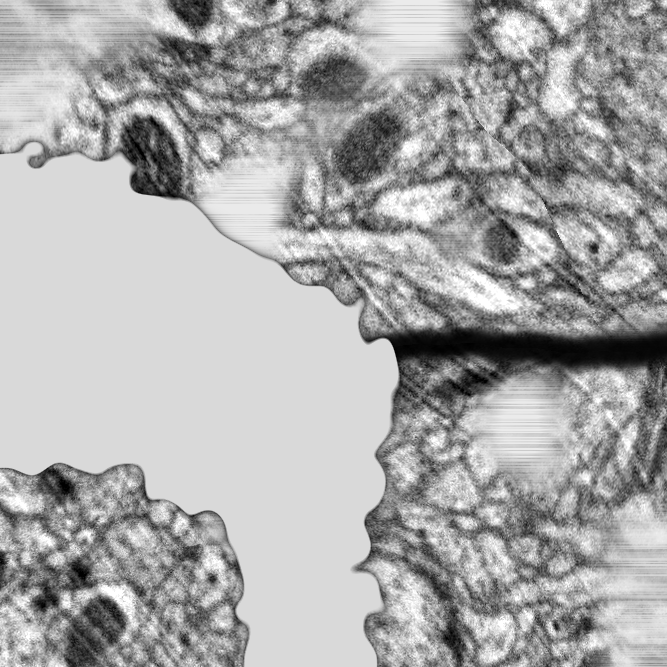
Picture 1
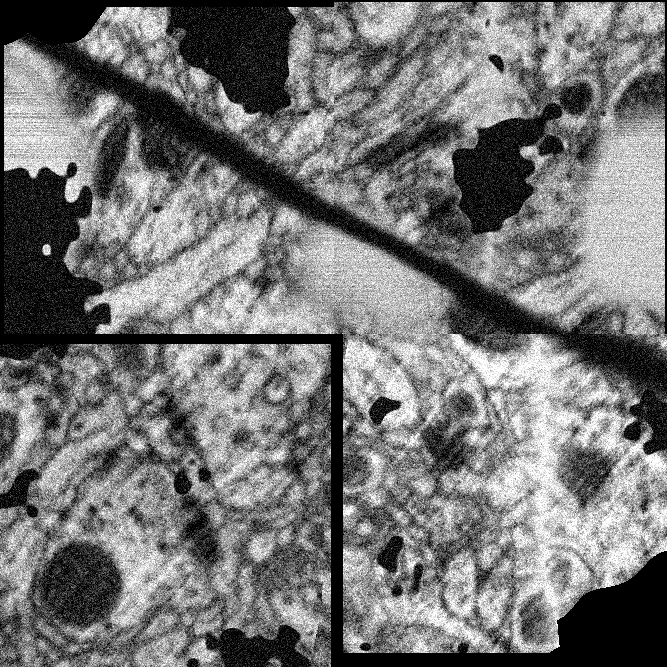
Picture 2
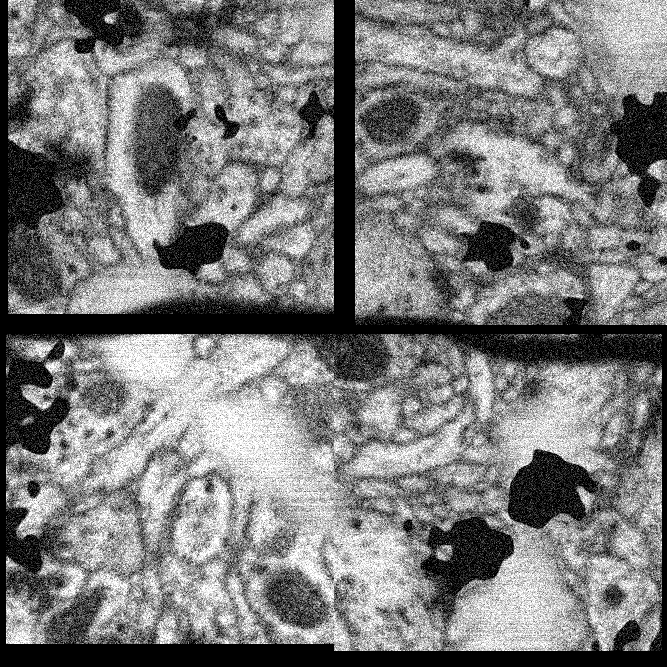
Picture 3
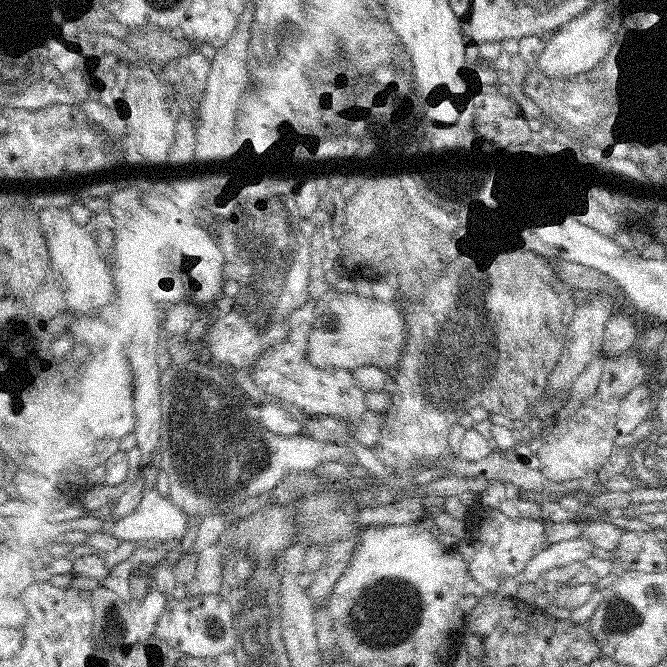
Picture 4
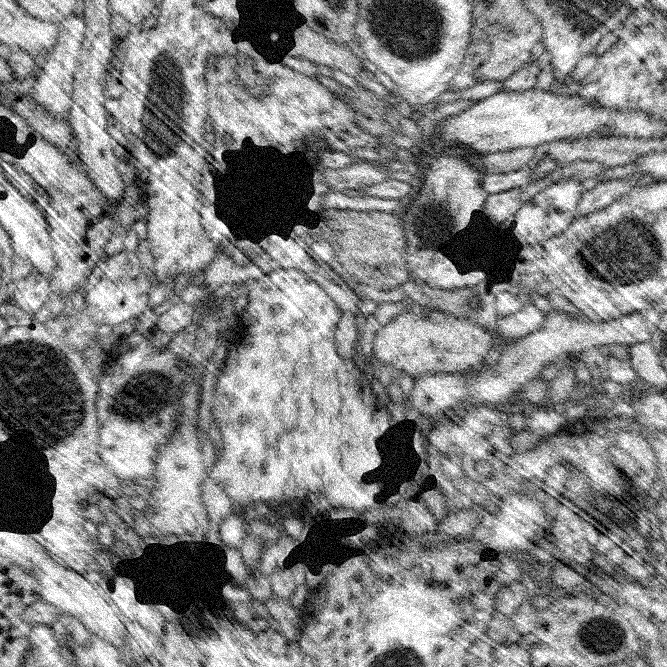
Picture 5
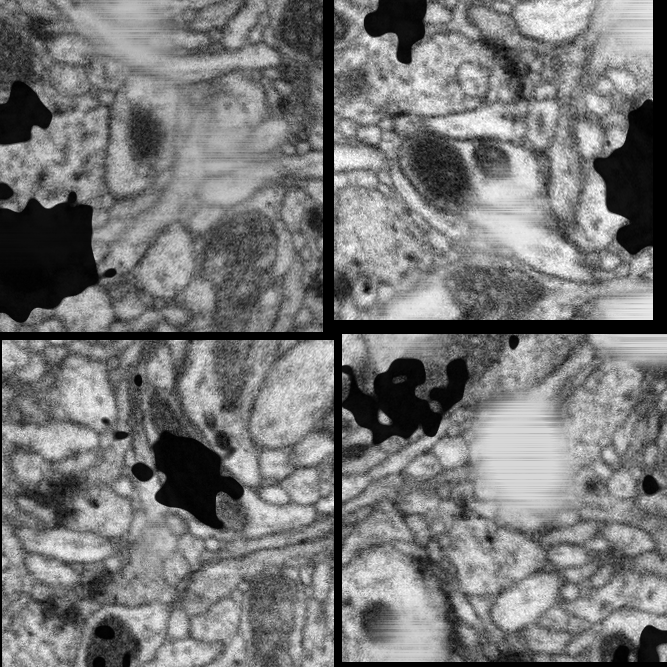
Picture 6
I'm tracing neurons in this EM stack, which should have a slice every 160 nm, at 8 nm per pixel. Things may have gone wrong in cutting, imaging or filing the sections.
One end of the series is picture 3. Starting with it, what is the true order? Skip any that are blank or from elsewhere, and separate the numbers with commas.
3, 1, 6, 4, 2, 5

